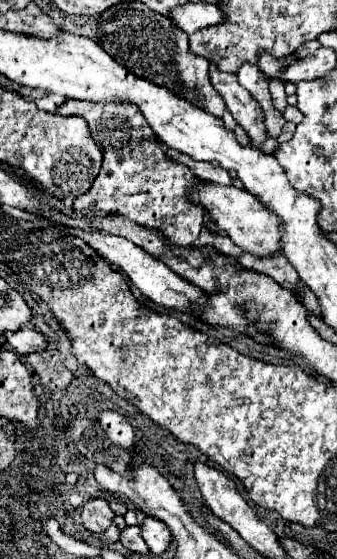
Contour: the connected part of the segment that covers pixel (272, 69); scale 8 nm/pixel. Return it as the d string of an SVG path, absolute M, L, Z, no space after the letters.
M290 55L283 59L273 59L273 57L263 57L261 61L259 61L259 67L261 67L261 71L272 79L278 79L280 71L290 65L291 63L295 63L294 55Z

